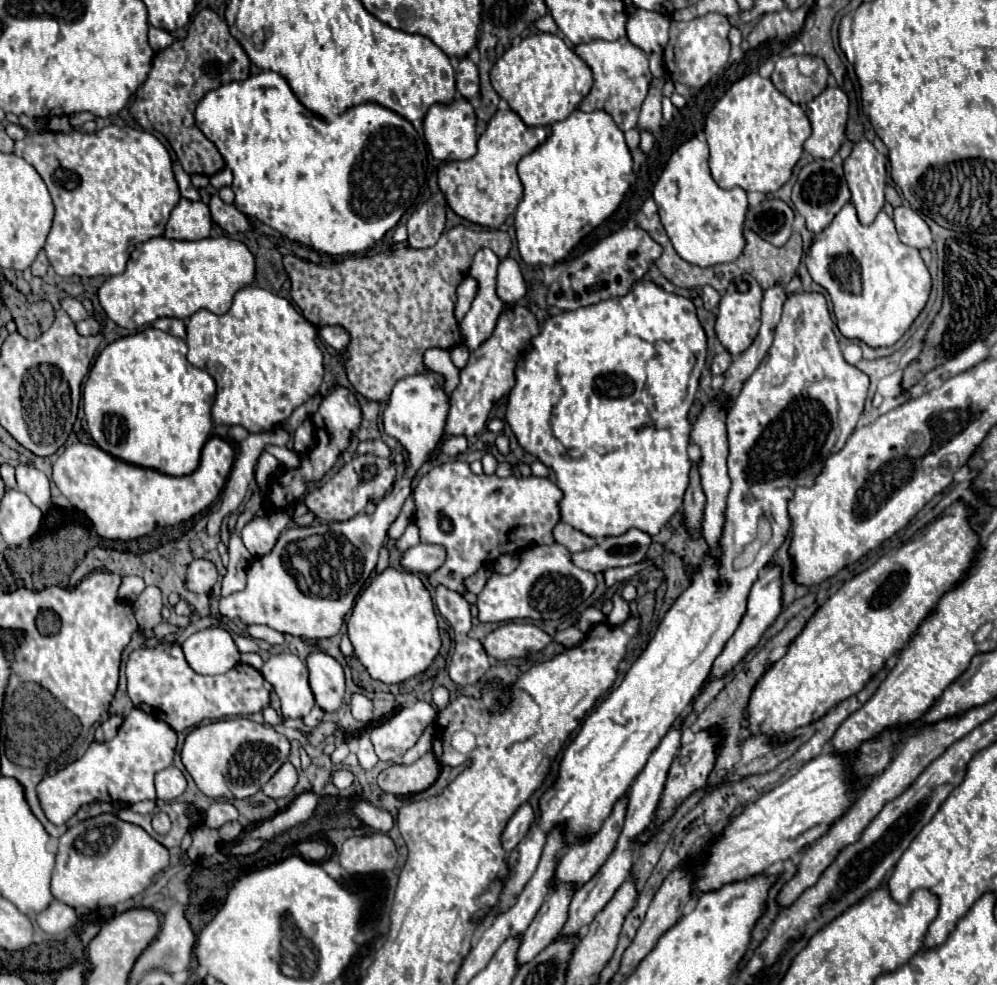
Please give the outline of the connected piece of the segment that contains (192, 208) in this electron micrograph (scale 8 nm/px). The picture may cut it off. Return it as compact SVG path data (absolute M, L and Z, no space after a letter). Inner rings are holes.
M180 199L170 213L164 237L186 239L186 241L206 239L210 235L210 229L212 229L212 219L208 205L204 205L202 201Z

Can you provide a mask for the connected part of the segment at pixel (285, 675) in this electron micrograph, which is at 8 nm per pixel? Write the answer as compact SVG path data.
M272 655L264 661L260 673L268 683L272 683L282 703L282 719L302 719L316 705L308 685L306 663L296 655Z

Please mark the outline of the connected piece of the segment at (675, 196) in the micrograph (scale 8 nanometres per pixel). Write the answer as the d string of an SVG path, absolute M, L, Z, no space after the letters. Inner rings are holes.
M692 137L672 153L672 157L666 161L662 175L658 177L658 181L652 189L652 197L658 205L658 215L660 215L664 229L666 229L666 235L672 241L676 253L684 261L698 265L698 267L712 267L718 263L734 261L742 253L742 249L746 245L746 239L742 233L746 211L748 211L746 191L740 187L734 187L732 191L724 191L716 185L716 181L710 175L710 169L708 169L708 143L706 143L706 139Z

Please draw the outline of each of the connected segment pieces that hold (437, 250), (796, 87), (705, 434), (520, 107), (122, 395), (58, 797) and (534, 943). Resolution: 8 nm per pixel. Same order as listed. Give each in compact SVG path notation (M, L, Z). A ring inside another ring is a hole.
M458 225L442 233L438 243L428 249L412 249L408 243L392 243L378 255L348 257L336 263L310 263L298 259L296 255L286 255L284 269L290 275L290 281L294 279L292 299L302 309L306 319L320 319L316 321L318 327L340 325L348 331L350 345L344 349L342 357L344 371L356 391L372 401L386 403L398 379L424 371L422 355L426 349L450 349L452 345L462 343L460 329L454 319L456 285L460 285L460 281L468 275L472 257L482 247L494 249L494 253L504 259L512 247L512 239L506 231L472 231L464 225Z
M790 55L790 57L782 57L776 61L774 73L772 73L772 83L790 101L804 105L826 89L828 75L830 75L830 71L822 59L818 59L818 69L810 77L802 75L798 71L798 57Z
M714 401L704 405L704 411L694 423L692 439L702 451L700 457L700 475L702 475L702 487L706 493L706 509L704 509L704 539L708 543L708 555L720 561L720 533L724 525L724 509L726 509L726 495L730 491L730 479L726 473L726 457L728 457L728 439L726 439L726 407L722 401Z
M536 33L510 47L496 61L490 71L490 83L526 125L536 127L564 121L590 91L592 71L558 35Z
M154 327L120 337L100 351L82 391L88 431L100 449L130 465L156 469L166 475L188 475L198 467L202 445L212 429L210 407L214 403L216 385L204 369L188 363L186 351L188 347L180 337Z
M132 709L116 737L108 743L92 743L84 757L76 759L52 777L46 777L38 785L38 799L46 817L54 825L64 825L82 805L94 801L156 801L154 775L172 765L176 749L176 733L164 721L156 721L140 709Z
M562 883L556 885L556 889L546 897L544 905L540 907L534 921L530 923L522 937L520 949L516 953L518 967L524 965L524 961L532 961L532 957L536 957L536 953L540 953L544 945L550 945L556 939L568 917L568 905L572 895L574 895L572 885Z

